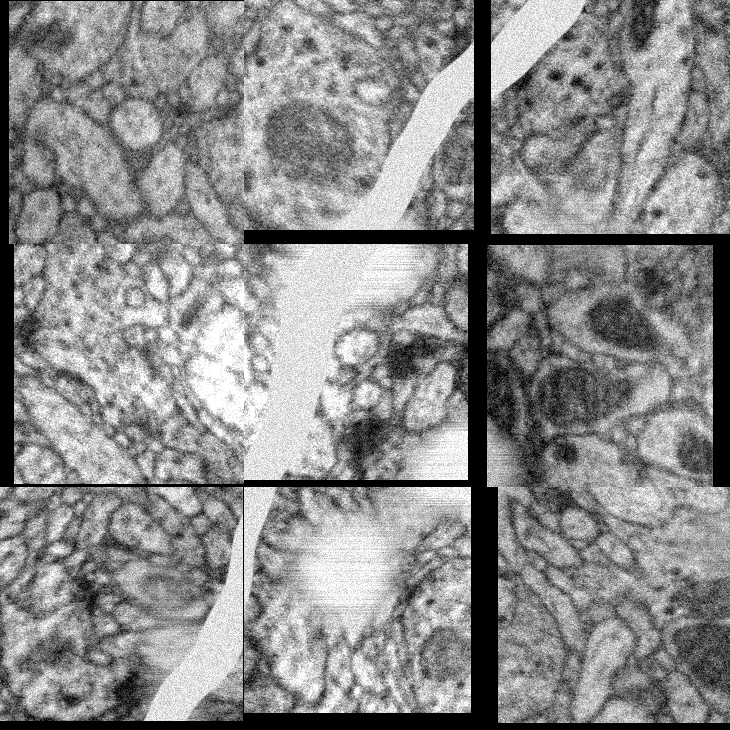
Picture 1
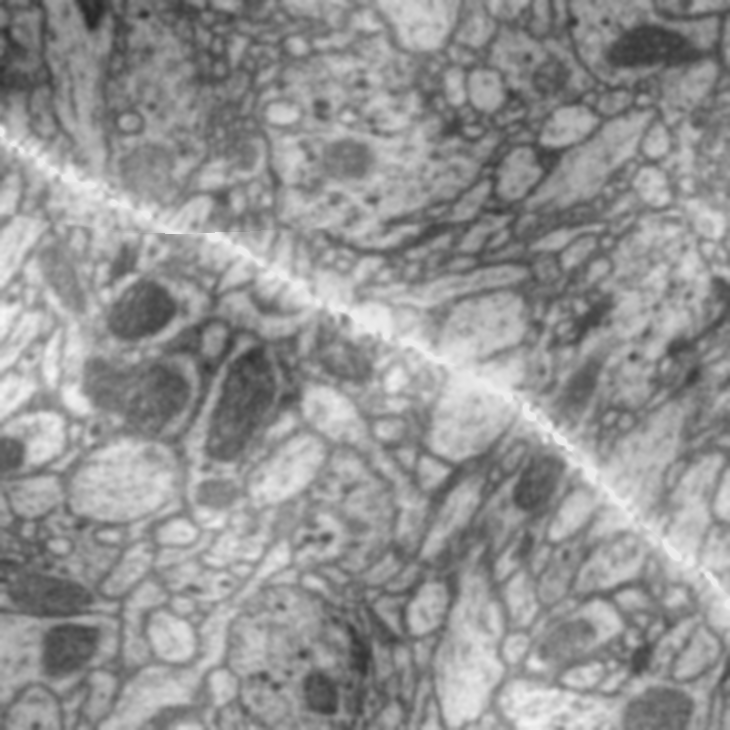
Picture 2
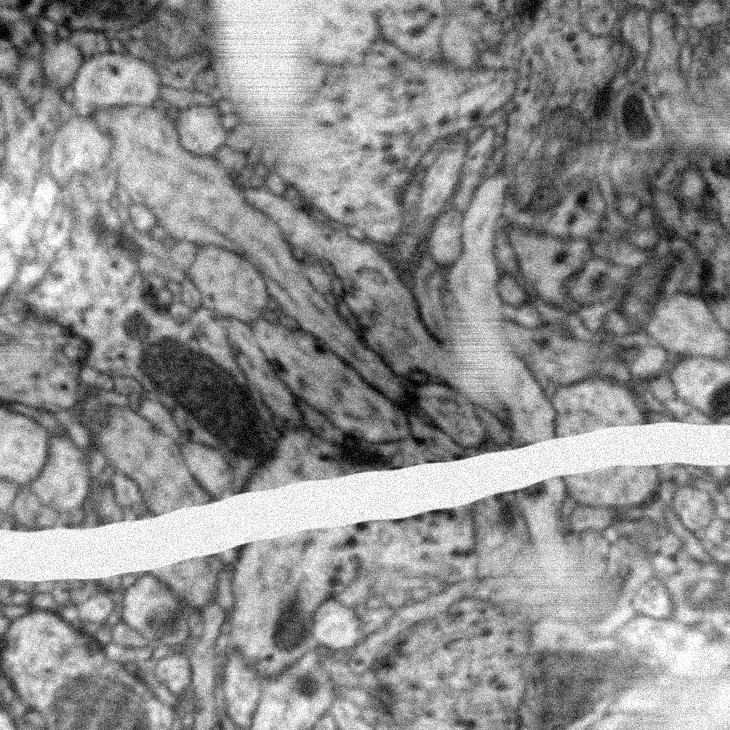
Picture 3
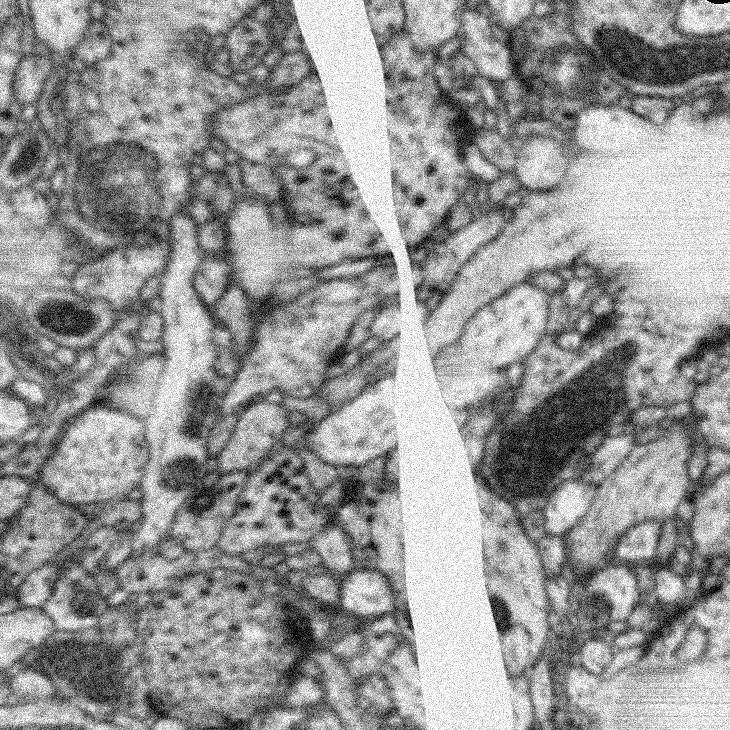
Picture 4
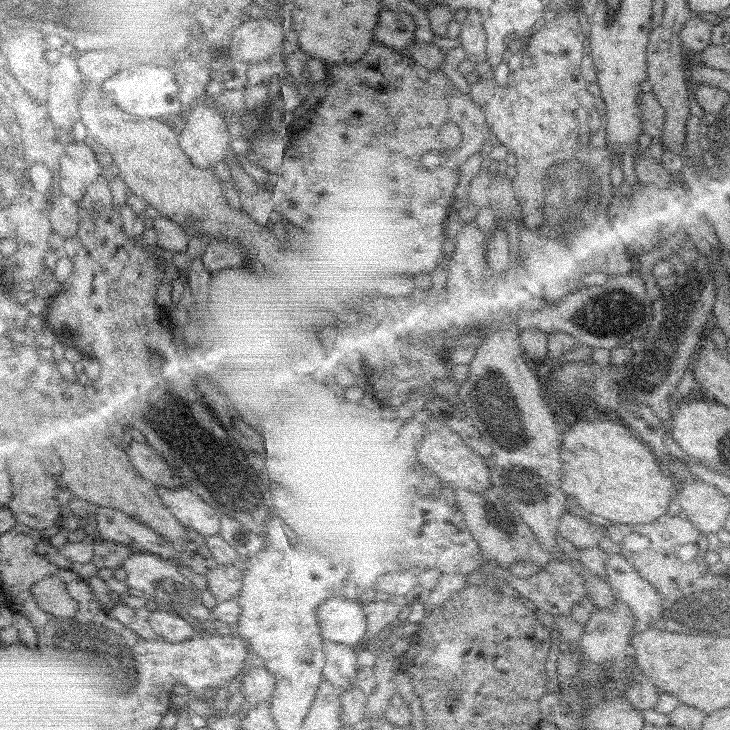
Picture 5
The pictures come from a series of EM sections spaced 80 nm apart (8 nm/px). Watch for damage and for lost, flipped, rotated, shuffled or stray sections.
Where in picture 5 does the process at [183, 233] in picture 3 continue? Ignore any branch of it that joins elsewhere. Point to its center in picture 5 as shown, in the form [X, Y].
[147, 157]

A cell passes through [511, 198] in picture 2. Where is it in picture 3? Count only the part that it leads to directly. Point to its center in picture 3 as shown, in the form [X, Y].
[200, 131]

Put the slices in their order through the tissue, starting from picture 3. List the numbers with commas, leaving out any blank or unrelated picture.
3, 4, 5, 2, 1

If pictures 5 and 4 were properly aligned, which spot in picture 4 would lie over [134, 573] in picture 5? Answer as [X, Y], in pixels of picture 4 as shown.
[623, 601]

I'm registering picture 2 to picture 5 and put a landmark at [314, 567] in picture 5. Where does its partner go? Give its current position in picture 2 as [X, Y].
[459, 539]

